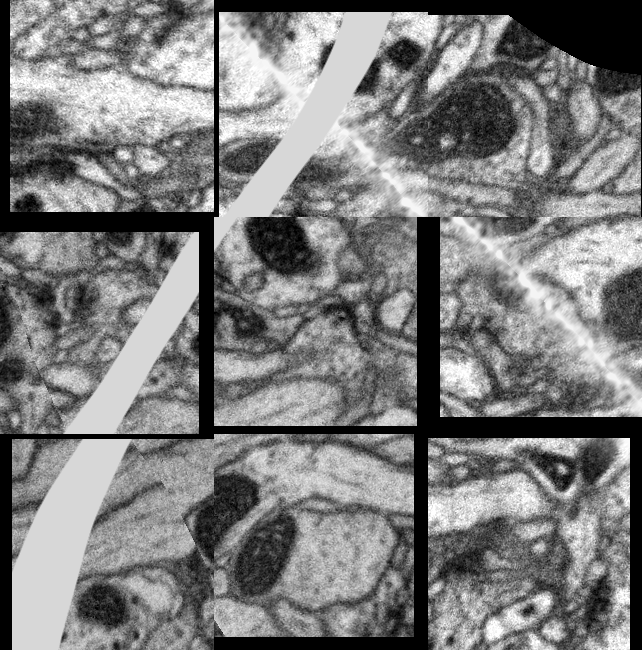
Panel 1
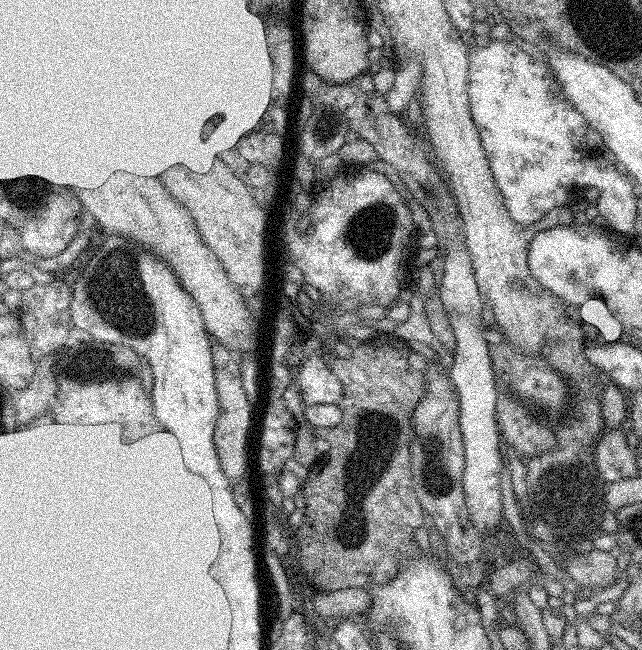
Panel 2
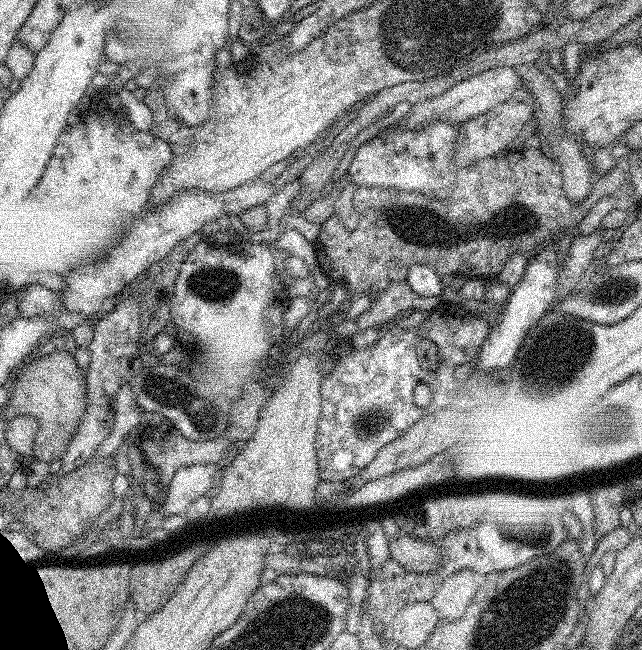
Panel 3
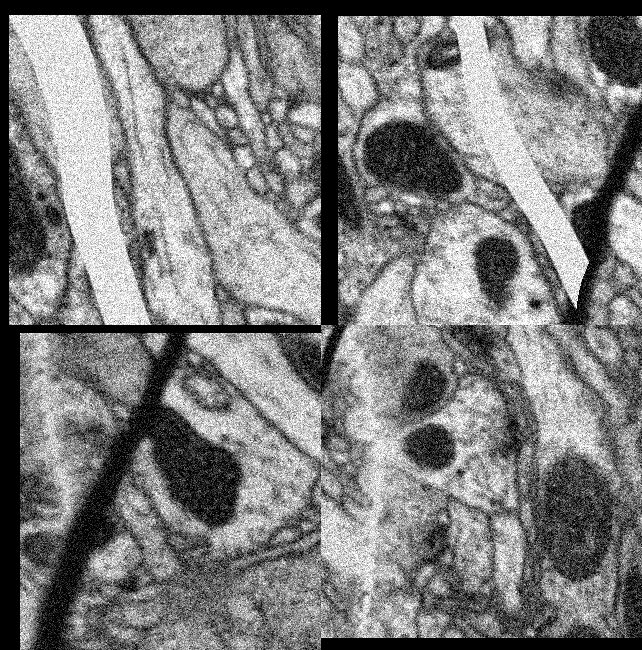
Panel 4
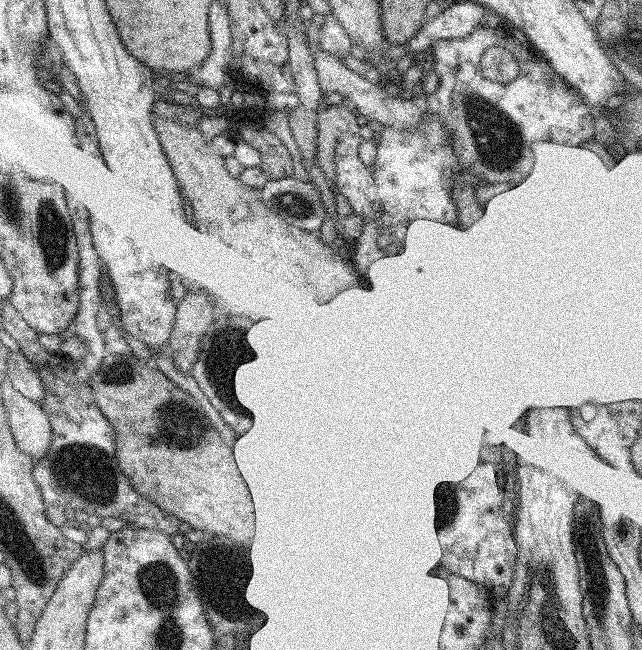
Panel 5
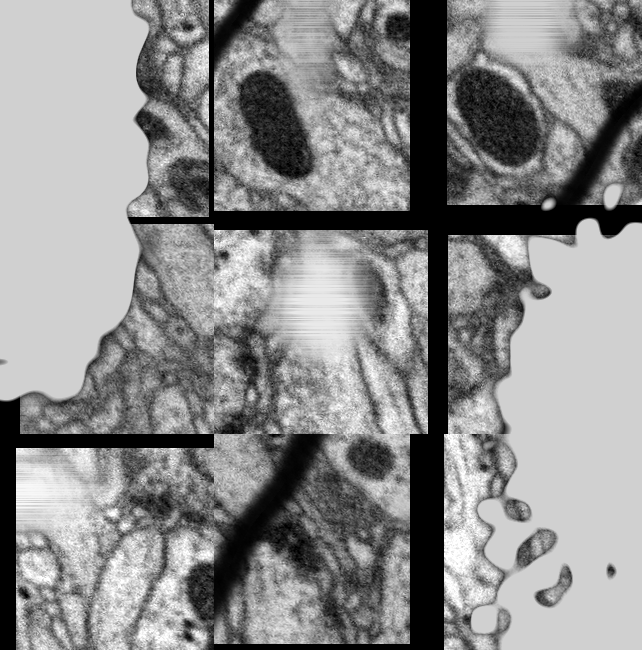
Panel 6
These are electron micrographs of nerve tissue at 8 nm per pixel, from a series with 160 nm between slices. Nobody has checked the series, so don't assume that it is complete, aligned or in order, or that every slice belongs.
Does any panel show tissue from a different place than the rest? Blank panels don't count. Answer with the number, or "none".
none

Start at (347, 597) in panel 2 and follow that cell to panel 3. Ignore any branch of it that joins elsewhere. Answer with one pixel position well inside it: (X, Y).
(578, 180)

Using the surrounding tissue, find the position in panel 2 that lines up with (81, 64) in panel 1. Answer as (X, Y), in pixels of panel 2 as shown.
(465, 31)

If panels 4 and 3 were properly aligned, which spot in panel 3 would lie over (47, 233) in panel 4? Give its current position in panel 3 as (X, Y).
(286, 595)

